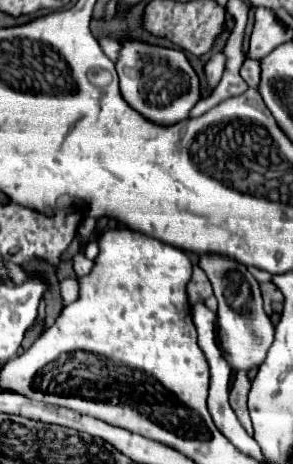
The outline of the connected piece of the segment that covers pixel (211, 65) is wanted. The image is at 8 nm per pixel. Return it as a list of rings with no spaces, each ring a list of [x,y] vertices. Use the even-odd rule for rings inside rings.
[[[217,53],[211,57],[211,61],[205,65],[205,79],[207,79],[207,89],[215,89],[215,85],[221,79],[221,73],[225,69],[225,55]]]

